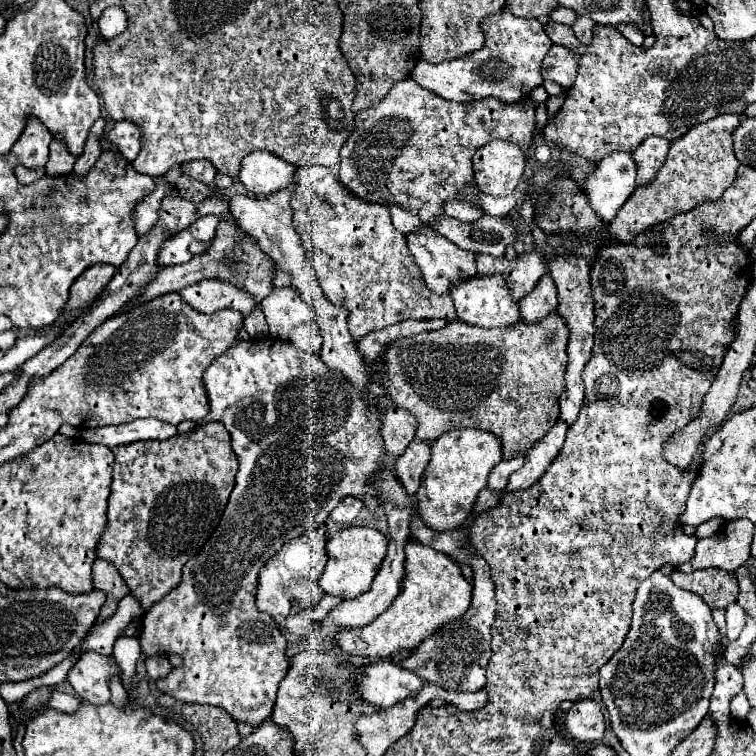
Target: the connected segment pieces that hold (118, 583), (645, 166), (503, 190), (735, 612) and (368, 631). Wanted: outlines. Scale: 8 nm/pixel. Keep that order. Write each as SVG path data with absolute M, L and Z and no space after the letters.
M96 559L94 565L92 565L92 581L94 581L94 589L102 591L106 595L106 603L102 605L102 611L100 611L100 617L98 617L98 623L102 623L106 617L114 615L118 601L124 595L128 595L130 589L124 583L124 579L120 577L118 569L112 563L100 561L100 559Z
M648 137L640 149L634 153L634 161L638 163L638 185L648 185L654 181L658 169L664 165L670 149L670 141L662 137Z
M492 141L482 145L474 157L474 179L488 195L512 195L526 167L524 149L512 141Z
M732 603L726 609L726 623L728 623L728 641L738 639L742 627L746 623L746 611L738 603Z
M410 541L406 549L406 575L398 597L370 625L350 629L350 635L342 635L340 649L348 655L370 659L382 659L400 649L416 649L426 637L456 621L470 607L470 597L472 585L462 577L460 567L448 555Z

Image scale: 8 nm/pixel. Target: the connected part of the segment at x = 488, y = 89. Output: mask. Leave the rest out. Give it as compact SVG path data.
M507 7L485 17L481 21L481 27L486 37L482 49L452 61L444 61L440 65L418 61L410 77L416 79L420 87L436 93L438 97L458 103L470 103L484 97L496 97L504 103L516 103L528 97L534 87L544 83L540 67L552 45L548 35L544 33L544 27L536 19L514 17Z

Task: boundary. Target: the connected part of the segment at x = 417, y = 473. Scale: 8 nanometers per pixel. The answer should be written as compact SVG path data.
M412 441L406 451L396 459L396 475L406 491L418 491L420 477L430 461L430 445L424 441Z

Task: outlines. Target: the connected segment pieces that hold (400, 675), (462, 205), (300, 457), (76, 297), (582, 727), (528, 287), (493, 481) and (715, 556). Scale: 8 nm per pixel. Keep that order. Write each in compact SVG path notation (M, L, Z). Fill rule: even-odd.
M388 661L370 663L360 667L360 671L362 677L358 679L358 691L362 699L376 707L392 707L418 693L424 685L418 675Z
M444 201L444 207L442 207L442 213L446 213L448 217L454 217L454 219L460 219L464 223L472 223L476 219L480 219L484 213L472 205L468 205L466 201Z
M406 319L380 331L370 331L356 347L364 359L370 375L368 391L375 401L368 401L362 393L338 371L326 367L318 353L306 353L282 339L260 339L242 341L236 339L212 365L204 371L204 389L210 403L210 413L199 422L205 425L220 421L226 425L231 436L232 451L238 459L236 485L224 515L206 541L204 549L192 557L182 569L182 581L164 599L160 599L144 617L144 627L140 635L140 647L146 657L150 655L180 655L184 667L172 667L172 671L158 679L156 685L162 693L188 703L206 703L222 707L234 721L248 723L254 729L269 718L276 701L276 691L280 681L288 671L286 659L286 639L280 633L276 621L266 613L260 613L254 605L258 573L264 563L280 551L280 547L304 535L306 531L318 529L332 509L344 497L360 499L368 511L378 511L384 503L382 491L372 483L374 475L384 469L386 449L380 435L380 417L383 411L380 400L386 399L386 389L375 380L384 371L384 351L400 337L414 337L418 333L442 329L446 323L442 319Z
M92 265L88 267L70 287L70 299L62 311L62 315L66 311L72 309L80 309L86 303L90 303L94 297L98 297L98 293L110 283L110 279L114 277L116 267L112 265Z
M592 699L574 701L572 709L562 713L566 733L574 743L598 743L604 737L602 707Z
M532 249L520 253L516 259L506 259L506 257L490 257L490 255L478 255L476 259L480 275L492 275L492 273L504 273L506 281L512 289L512 297L518 303L526 293L534 289L538 279L544 275L544 257Z
M520 455L520 457L512 457L512 459L508 459L508 461L500 461L500 463L492 469L486 487L490 487L490 491L504 491L504 487L506 487L506 483L508 483L508 477L510 477L516 469L520 469L522 465L524 465L524 457L522 457L522 455Z
M730 521L722 525L718 533L708 539L698 539L694 557L684 565L678 565L676 571L692 573L698 569L722 569L734 573L740 565L748 561L748 549L752 543L754 523L750 521Z

